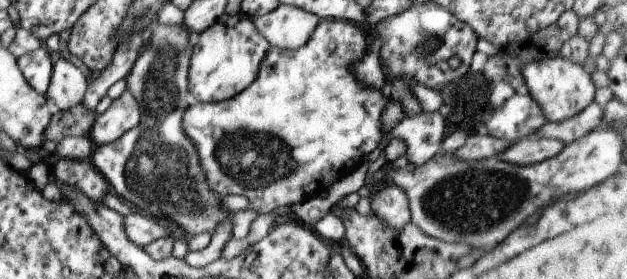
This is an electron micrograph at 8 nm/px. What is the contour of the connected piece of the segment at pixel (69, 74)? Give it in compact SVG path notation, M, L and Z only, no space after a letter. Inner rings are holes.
M64 58L53 62L53 74L45 96L55 110L68 111L80 105L87 90L84 73Z

